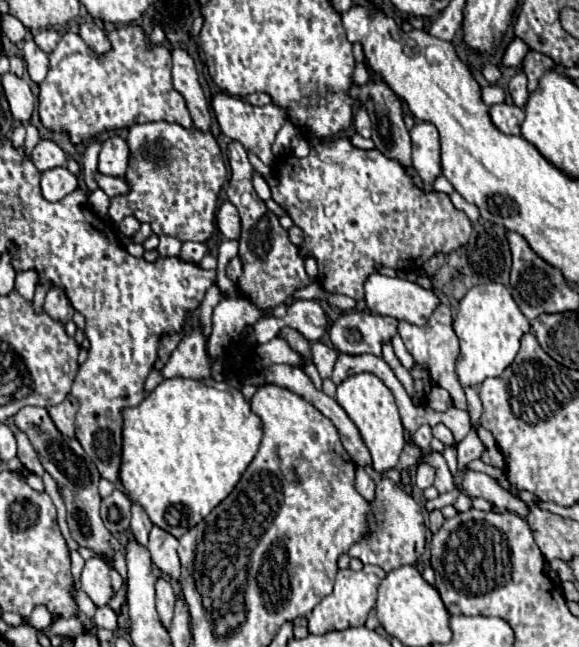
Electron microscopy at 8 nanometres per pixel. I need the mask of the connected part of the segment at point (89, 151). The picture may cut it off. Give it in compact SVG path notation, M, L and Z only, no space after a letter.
M94 140L88 144L84 152L84 164L82 164L82 174L84 174L84 184L88 190L96 190L96 170L98 170L98 152L100 152L100 142Z

